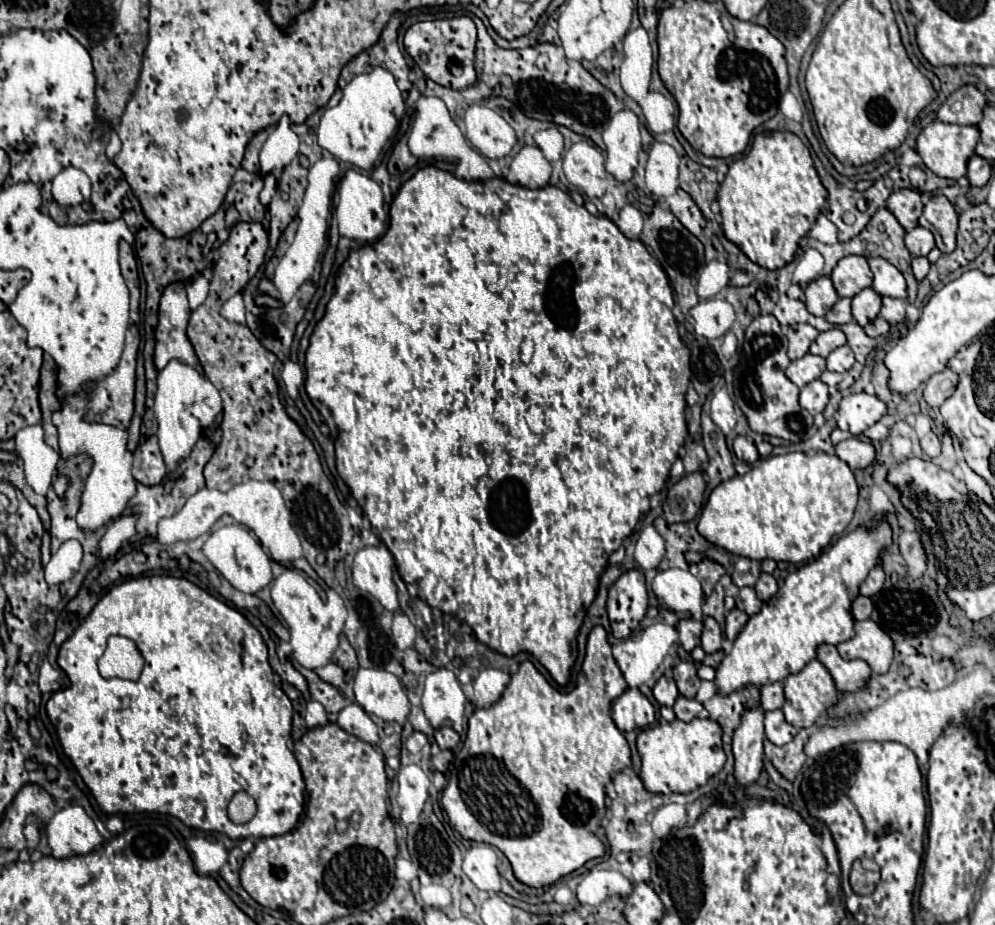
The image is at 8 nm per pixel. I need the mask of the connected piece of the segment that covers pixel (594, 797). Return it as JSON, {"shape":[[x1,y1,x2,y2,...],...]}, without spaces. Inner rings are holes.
{"shape":[[596,625,588,635,582,675,570,693,554,689,530,661,524,661,502,699,492,707,476,709,468,721,466,741,450,765,448,785,442,791,442,807,450,825,464,839,498,847,508,857,516,879,536,889,548,887,586,861,602,857,606,847,596,831,606,813,604,787,614,771,630,767,630,747,610,715,612,701,626,689,602,625]]}

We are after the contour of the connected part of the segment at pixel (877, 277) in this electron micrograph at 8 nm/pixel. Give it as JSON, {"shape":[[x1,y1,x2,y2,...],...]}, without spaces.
{"shape":[[872,257,872,259,868,259,868,263,874,273,872,289,878,295,906,299,906,281,904,281,902,273,892,263,888,263,882,257]]}

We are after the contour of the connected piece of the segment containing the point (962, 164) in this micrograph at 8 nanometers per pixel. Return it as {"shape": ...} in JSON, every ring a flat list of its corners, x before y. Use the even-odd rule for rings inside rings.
{"shape":[[934,121,922,129,916,143,916,151,922,157,924,165,934,175,944,177,944,179,958,179,966,175,966,163,974,155,976,143,978,143,978,127,964,127,964,125,950,125,950,123]]}

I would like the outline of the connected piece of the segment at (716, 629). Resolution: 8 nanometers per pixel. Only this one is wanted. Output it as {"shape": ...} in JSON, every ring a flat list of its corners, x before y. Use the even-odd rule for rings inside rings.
{"shape":[[706,617,704,619,704,631,702,631,702,637,700,639,702,639,700,647,706,653,720,651,720,647,722,647,722,629,720,629,720,625,712,617]]}

